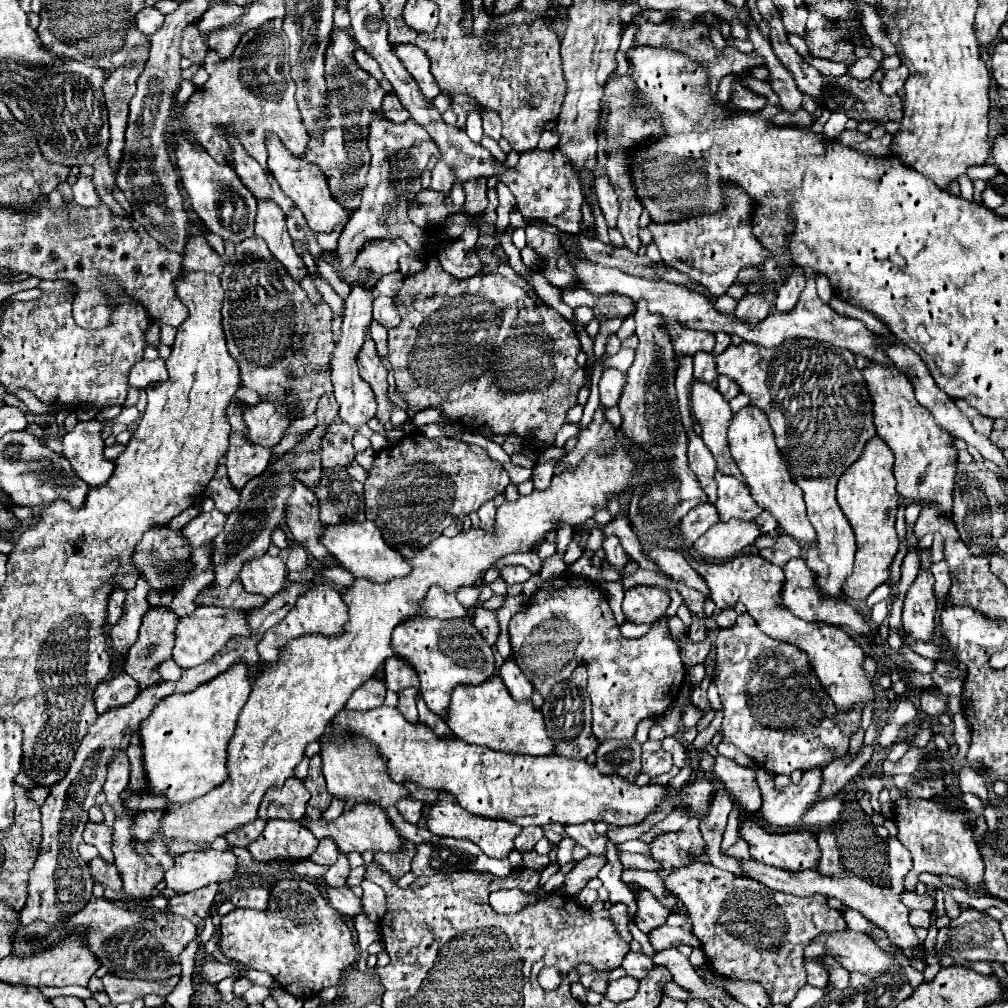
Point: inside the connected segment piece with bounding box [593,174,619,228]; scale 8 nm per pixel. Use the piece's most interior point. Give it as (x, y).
(605, 192)

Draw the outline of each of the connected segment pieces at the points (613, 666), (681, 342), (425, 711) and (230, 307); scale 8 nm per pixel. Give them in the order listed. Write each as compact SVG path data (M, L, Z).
M563 576L551 580L549 584L543 584L529 598L527 606L511 618L509 634L511 634L513 658L529 680L537 680L551 686L553 682L559 682L561 674L571 674L579 664L587 666L589 672L587 692L593 698L593 726L599 742L605 742L609 738L631 740L635 736L637 724L643 718L661 716L669 708L669 704L673 702L673 694L677 696L685 680L685 668L679 658L679 644L671 638L665 618L653 624L647 636L641 636L637 640L623 638L619 624L615 622L613 610L607 602L607 596L601 592L601 588L595 582L585 578Z
M671 326L669 334L677 354L693 356L697 350L713 350L715 346L715 336L711 332L691 330L685 326Z
M421 694L417 696L417 710L419 710L419 720L421 720L423 724L427 724L427 726L435 728L435 726L437 726L437 722L441 722L441 718L439 718L439 716L435 716L435 714L427 708L427 704L423 702Z
M251 236L249 240L243 240L235 246L235 252L231 258L227 258L223 274L221 274L221 286L225 290L223 298L223 330L227 336L227 348L229 354L235 358L241 370L241 384L245 388L253 388L257 392L269 392L263 394L265 400L273 404L287 404L287 406L299 406L303 412L301 416L311 416L317 408L319 398L325 392L333 392L331 384L331 358L333 358L333 336L331 336L331 320L333 312L327 302L313 304L307 296L307 292L301 288L297 280L291 280L289 272L285 272L285 266L275 260L275 256L269 252L267 244L259 236Z

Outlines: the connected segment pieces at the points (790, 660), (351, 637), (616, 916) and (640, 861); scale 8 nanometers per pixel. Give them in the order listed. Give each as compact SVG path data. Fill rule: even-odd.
M741 614L737 618L737 624L731 626L731 628L723 628L717 636L717 642L715 642L715 650L717 650L717 664L715 664L715 686L719 690L719 696L721 696L721 704L723 704L723 740L725 742L731 742L735 744L739 750L743 750L749 758L753 758L759 768L767 770L767 772L773 772L773 774L791 774L795 768L799 770L811 770L815 766L825 766L829 764L829 760L837 758L837 756L843 756L847 750L849 750L849 738L853 736L853 732L859 728L861 724L861 708L849 708L845 712L837 710L835 704L829 700L827 692L821 688L811 664L807 662L807 656L805 652L801 652L799 648L795 648L793 644L787 644L787 642L781 642L781 640L773 640L769 636L765 636L759 628L757 628L757 622L749 616L749 614Z
M631 440L627 444L617 442L605 452L589 450L575 468L557 464L547 490L533 490L529 496L519 496L515 502L503 502L499 506L493 532L469 528L453 538L435 538L409 560L411 572L405 578L393 578L383 584L355 578L353 586L343 594L349 620L341 636L310 634L293 639L281 648L275 662L259 664L253 690L237 718L235 736L229 742L229 778L213 792L171 808L161 820L169 856L199 850L197 844L209 844L257 818L267 788L281 786L295 774L307 744L327 732L333 716L347 704L349 694L393 656L393 628L423 614L421 602L431 586L441 586L445 592L455 594L463 586L475 586L503 556L531 552L535 544L545 542L547 534L557 532L561 524L571 528L583 526L597 510L607 508L609 498L619 498L631 490L633 470L641 462L639 454L635 454L637 448Z
M614 904L609 909L609 913L611 914L611 918L613 920L613 924L617 930L619 930L619 934L621 934L621 938L625 940L625 942L631 942L633 940L633 936L631 936L631 932L629 932L629 921L635 918L634 916L630 916L627 911L627 906L624 904Z
M621 852L621 862L623 862L623 868L639 868L639 870L653 870L653 872L657 872L657 868L661 868L661 864L657 864L657 860L653 860L647 854Z

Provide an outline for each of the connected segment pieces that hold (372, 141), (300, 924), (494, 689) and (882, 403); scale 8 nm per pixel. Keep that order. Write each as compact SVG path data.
M375 120L371 124L369 134L369 150L371 150L371 168L367 174L367 186L361 192L361 206L353 212L349 224L345 226L339 246L337 246L337 258L339 258L339 270L345 270L351 266L357 258L357 252L367 240L375 238L401 238L413 250L423 250L425 246L425 230L411 224L407 218L407 206L409 200L403 196L415 196L421 190L421 172L425 170L429 158L441 158L441 152L431 138L431 134L417 126L415 120L407 120L403 124L393 124L389 120Z
M279 880L269 898L269 908L265 912L237 908L221 918L221 952L231 960L239 960L255 970L269 972L281 988L285 988L293 996L313 996L319 994L327 986L335 986L343 974L343 968L349 968L355 958L357 950L353 944L353 934L345 922L345 918L331 908L325 900L323 890L307 880Z
M493 676L485 684L475 686L475 688L473 686L455 688L451 696L447 724L457 738L469 744L487 746L495 752L529 754L529 756L555 754L555 744L553 740L549 740L545 732L543 714L533 706L531 700L523 700L521 704L517 704L517 700L509 696L509 690L505 688L499 676Z
M871 362L871 366L863 370L863 378L873 400L873 424L877 436L895 456L897 492L903 498L935 504L945 514L951 514L953 480L957 470L957 450L949 444L953 442L953 436L935 424L933 414L927 408L917 404L909 378L895 368Z

